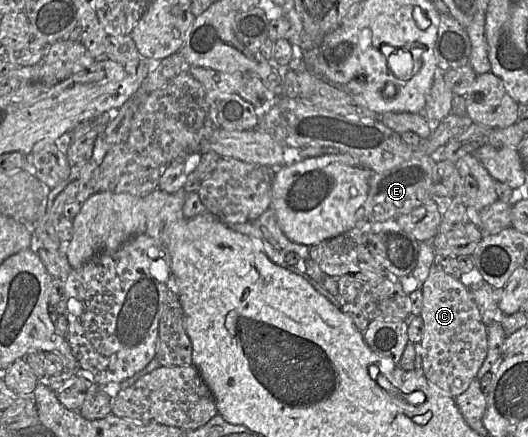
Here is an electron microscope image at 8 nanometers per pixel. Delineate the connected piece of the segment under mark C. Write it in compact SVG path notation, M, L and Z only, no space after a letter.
M432 265L421 290L423 293L422 311L419 316L423 320L423 337L420 342L422 373L437 390L455 398L467 390L487 356L487 326L482 321L480 310L470 288L445 273L438 265Z

